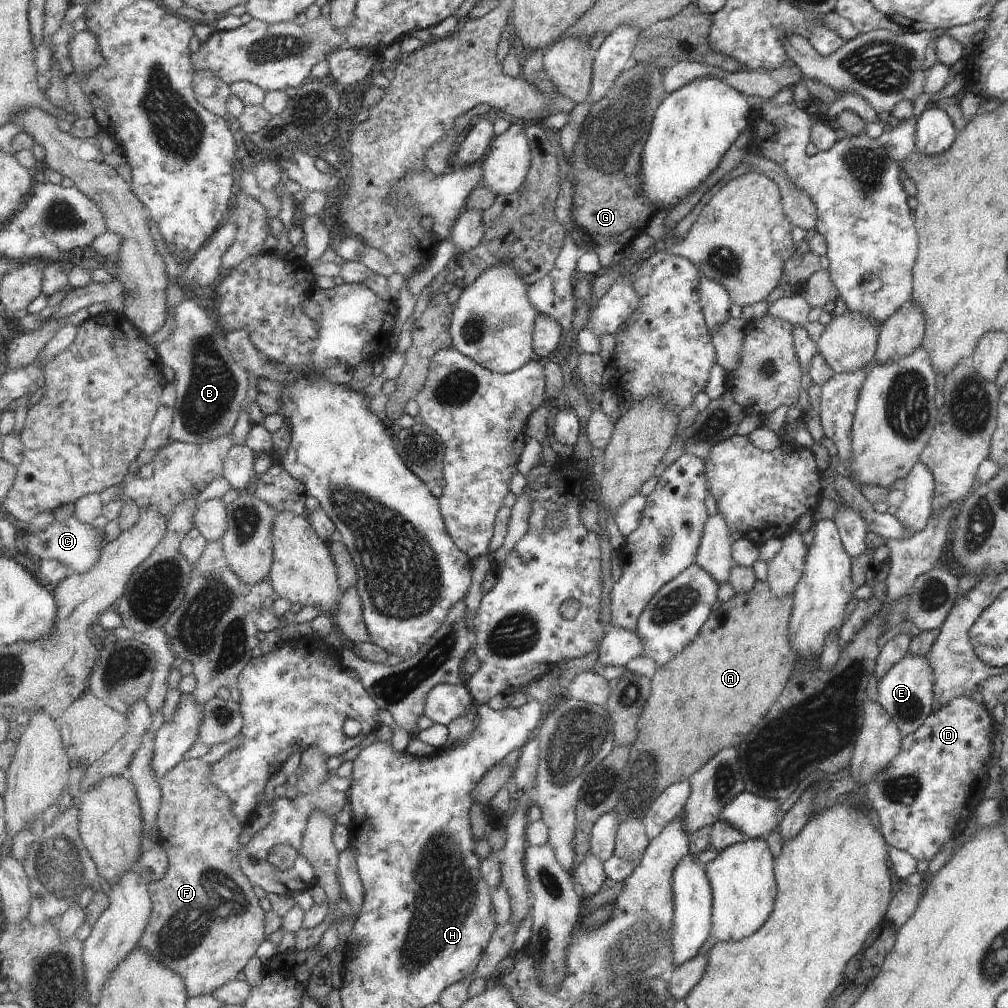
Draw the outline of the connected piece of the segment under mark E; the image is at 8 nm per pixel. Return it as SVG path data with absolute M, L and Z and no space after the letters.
M907 653L906 657L890 668L890 672L880 678L878 682L879 705L892 718L902 737L914 734L933 711L932 684L934 684L932 666L928 664L926 656L918 656L918 654L910 656Z

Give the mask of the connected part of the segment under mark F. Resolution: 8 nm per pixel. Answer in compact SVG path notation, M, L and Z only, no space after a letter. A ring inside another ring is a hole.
M191 759L183 761L176 769L173 769L164 779L161 780L161 788L163 789L163 806L160 812L159 832L161 833L160 840L164 846L166 853L169 855L170 867L168 875L160 881L150 882L152 897L155 900L155 912L153 913L150 925L145 931L144 937L141 939L140 944L150 950L162 963L166 963L168 967L176 973L183 976L184 981L187 983L189 994L192 997L200 997L203 995L214 995L216 991L223 988L227 983L238 981L240 974L244 973L246 966L250 964L250 960L258 954L258 948L264 944L266 938L266 920L268 914L262 906L260 896L256 894L256 888L251 879L243 872L243 867L239 862L239 851L243 848L243 837L249 831L248 825L242 825L234 815L231 808L231 803L212 782L212 765L204 760Z

